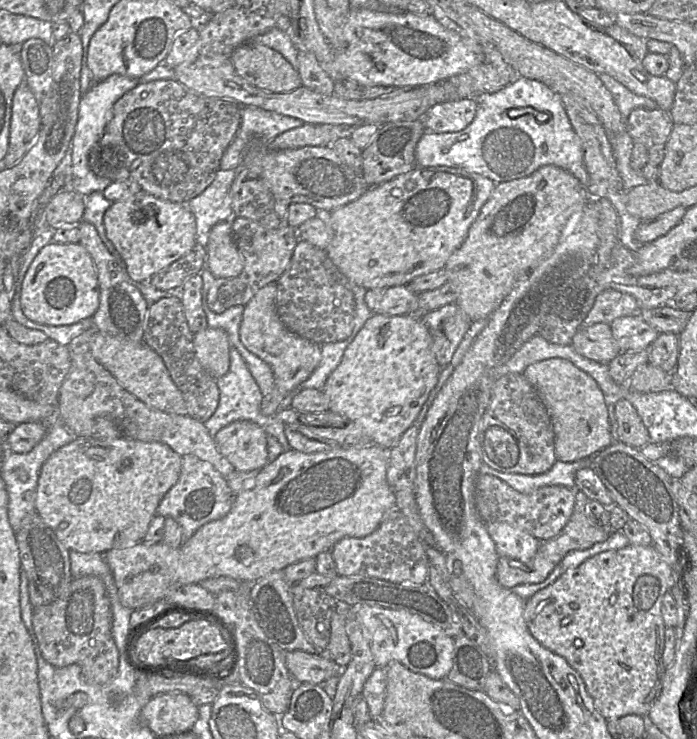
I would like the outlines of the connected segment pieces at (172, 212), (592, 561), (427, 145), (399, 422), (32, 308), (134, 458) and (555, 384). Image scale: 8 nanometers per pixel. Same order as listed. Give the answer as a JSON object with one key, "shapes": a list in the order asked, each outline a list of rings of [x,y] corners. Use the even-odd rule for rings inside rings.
{"shapes":[[[[144,191],[113,202],[104,214],[103,223],[129,278],[135,282],[148,282],[153,275],[193,250],[196,244],[195,217],[187,203],[161,200]]],[[[627,545],[619,550],[609,550],[596,554],[574,569],[569,569],[554,583],[538,591],[526,601],[524,620],[530,634],[543,647],[563,657],[582,677],[587,692],[592,697],[595,707],[606,720],[613,720],[627,715],[646,716],[657,701],[666,667],[663,664],[665,647],[665,623],[662,616],[663,598],[673,586],[672,568],[662,559],[653,545]]],[[[517,76],[515,81],[501,90],[477,97],[477,104],[476,116],[465,129],[442,134],[425,132],[418,141],[415,151],[417,168],[445,166],[464,169],[500,184],[525,178],[543,166],[553,165],[571,173],[584,187],[588,187],[589,176],[584,165],[582,144],[571,125],[558,93],[540,81]],[[527,107],[532,107],[538,114],[527,113],[515,118],[509,114],[511,109]]],[[[373,314],[346,348],[340,364],[327,378],[323,392],[329,399],[330,412],[354,421],[371,443],[389,451],[413,425],[442,368],[420,315]]],[[[52,240],[41,248],[24,276],[21,287],[21,308],[26,317],[36,323],[60,326],[92,317],[98,309],[99,297],[97,270],[88,251],[79,242]]],[[[76,437],[54,451],[45,461],[37,486],[36,511],[58,540],[69,550],[106,553],[143,541],[158,506],[181,475],[182,456],[161,442],[121,437]]],[[[551,358],[529,365],[523,376],[545,404],[554,431],[555,455],[559,461],[590,458],[612,443],[605,397],[595,380],[570,361]]]]}

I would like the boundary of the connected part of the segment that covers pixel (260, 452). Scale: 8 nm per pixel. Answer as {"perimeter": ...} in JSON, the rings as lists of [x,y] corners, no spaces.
{"perimeter":[[[237,420],[220,429],[214,436],[220,453],[235,467],[249,472],[268,462],[267,432],[257,423]]]}

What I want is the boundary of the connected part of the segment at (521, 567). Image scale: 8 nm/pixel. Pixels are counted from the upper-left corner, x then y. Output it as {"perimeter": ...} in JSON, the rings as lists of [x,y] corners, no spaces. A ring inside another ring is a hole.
{"perimeter":[[[575,489],[575,505],[569,521],[556,537],[541,541],[541,545],[536,555],[530,561],[521,562],[508,557],[499,557],[496,568],[498,583],[507,589],[511,589],[521,584],[541,583],[546,580],[552,570],[567,553],[573,550],[585,550],[598,542],[605,541],[614,530],[611,526],[601,528],[591,525],[585,514],[585,506],[588,501],[589,499],[581,490]]]}

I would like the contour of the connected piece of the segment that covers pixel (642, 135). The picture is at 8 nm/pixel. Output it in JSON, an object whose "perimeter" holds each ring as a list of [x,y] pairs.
{"perimeter":[[[636,108],[626,119],[626,132],[633,141],[650,149],[655,145],[665,145],[673,125],[668,111]]]}

